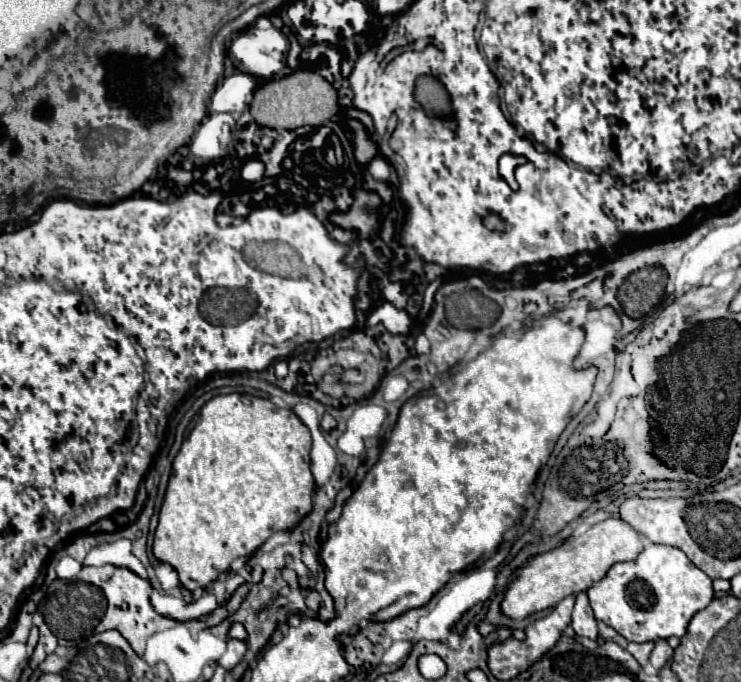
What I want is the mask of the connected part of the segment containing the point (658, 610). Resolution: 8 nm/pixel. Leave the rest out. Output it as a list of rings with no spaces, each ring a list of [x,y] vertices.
[[[648,543],[648,545],[644,545],[642,553],[634,561],[612,565],[608,569],[606,577],[602,577],[602,581],[596,581],[586,591],[586,595],[590,599],[590,607],[598,621],[614,627],[628,641],[644,643],[644,641],[668,639],[672,635],[682,637],[686,633],[686,627],[688,627],[688,621],[692,619],[692,615],[698,613],[700,609],[704,609],[712,601],[714,589],[712,589],[712,579],[702,569],[698,569],[686,557],[684,551],[680,551],[678,547],[670,547],[670,545]]]

